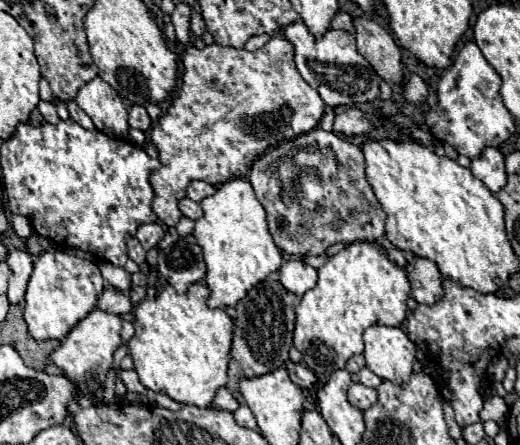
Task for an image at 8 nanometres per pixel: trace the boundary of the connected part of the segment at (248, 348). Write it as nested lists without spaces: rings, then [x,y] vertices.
[[[264,280],[254,286],[244,300],[236,304],[238,316],[234,320],[234,340],[232,340],[232,360],[228,368],[228,390],[236,400],[242,402],[238,382],[242,378],[254,378],[268,374],[276,368],[282,368],[288,360],[288,350],[292,346],[292,332],[294,332],[294,310],[300,304],[300,298],[286,288],[278,280]]]

